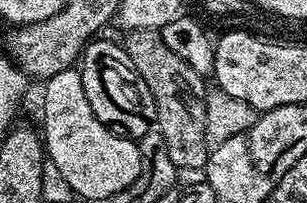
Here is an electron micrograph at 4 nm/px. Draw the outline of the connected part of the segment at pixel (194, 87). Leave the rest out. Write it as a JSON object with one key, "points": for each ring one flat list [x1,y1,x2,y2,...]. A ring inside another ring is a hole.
{"points":[[135,29,124,33,123,47,129,64,135,66,139,78,147,82,151,98,155,98,156,131,163,134,167,142,167,155,179,170,189,172,204,169,209,161,210,147,207,142,207,114,205,113,206,81,167,42,163,42,160,31,155,29]]}

